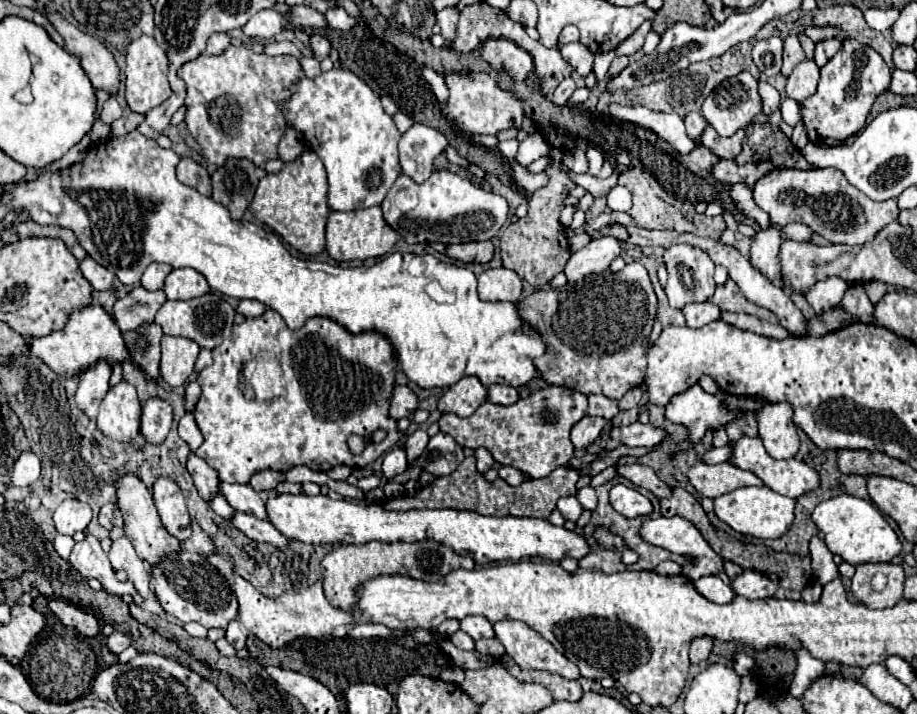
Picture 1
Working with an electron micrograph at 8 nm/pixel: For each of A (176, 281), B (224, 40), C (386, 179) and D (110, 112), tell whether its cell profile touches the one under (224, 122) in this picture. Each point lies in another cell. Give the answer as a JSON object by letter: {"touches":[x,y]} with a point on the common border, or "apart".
{"A":"apart","B":{"touches":[219,54]},"C":{"touches":[287,100]},"D":"apart"}

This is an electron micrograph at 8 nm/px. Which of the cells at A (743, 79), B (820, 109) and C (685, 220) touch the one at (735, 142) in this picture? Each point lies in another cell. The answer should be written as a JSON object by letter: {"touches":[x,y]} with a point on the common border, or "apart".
{"A":{"touches":[720,134]},"B":"apart","C":"apart"}

